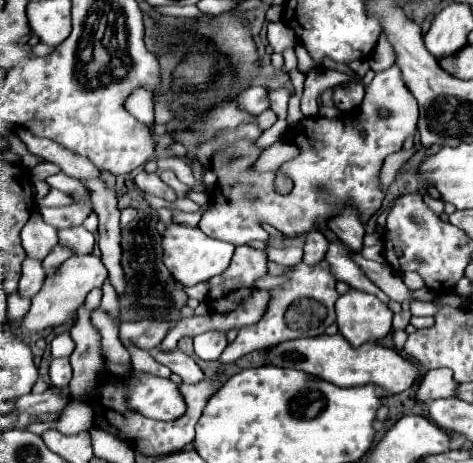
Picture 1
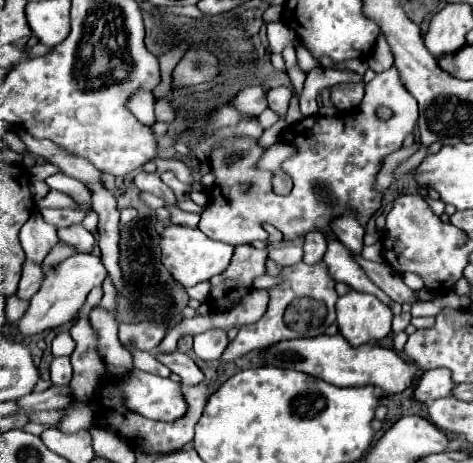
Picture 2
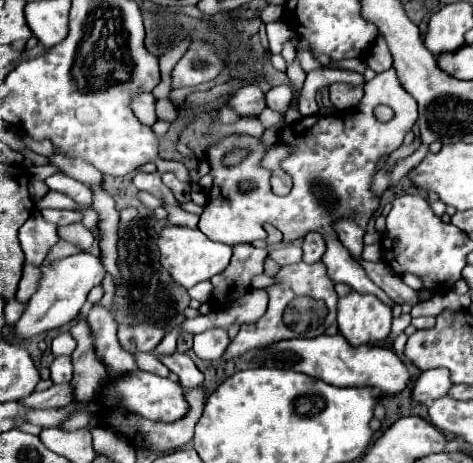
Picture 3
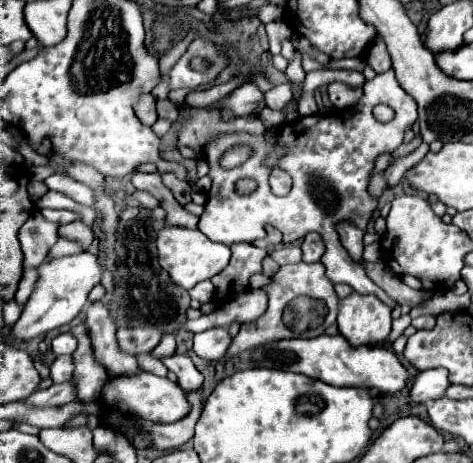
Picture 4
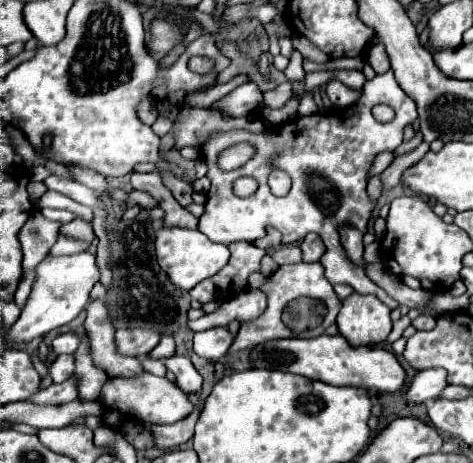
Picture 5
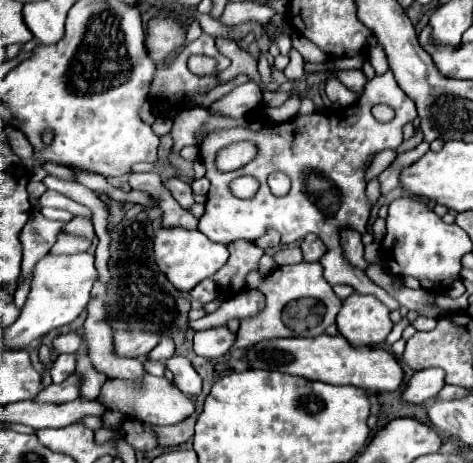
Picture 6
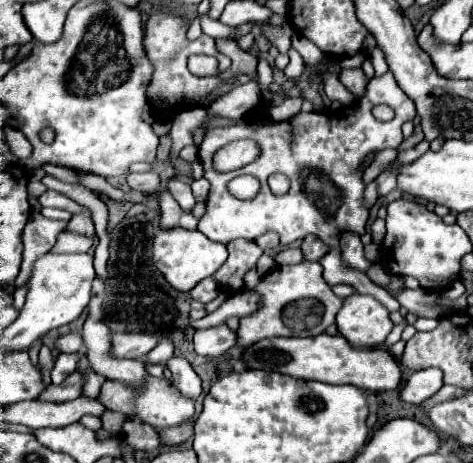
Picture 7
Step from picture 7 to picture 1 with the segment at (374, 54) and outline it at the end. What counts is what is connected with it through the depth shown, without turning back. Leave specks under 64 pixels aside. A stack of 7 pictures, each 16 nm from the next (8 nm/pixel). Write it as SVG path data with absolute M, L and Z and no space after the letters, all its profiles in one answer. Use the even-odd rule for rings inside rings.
M382 32L382 34L380 34L380 40L378 40L378 46L376 46L372 58L368 60L368 62L370 62L370 68L372 68L374 72L380 72L380 70L384 70L384 68L390 68L390 66L396 62L396 56L394 56L394 54L396 54L396 52L394 52L392 44L388 42L386 32Z

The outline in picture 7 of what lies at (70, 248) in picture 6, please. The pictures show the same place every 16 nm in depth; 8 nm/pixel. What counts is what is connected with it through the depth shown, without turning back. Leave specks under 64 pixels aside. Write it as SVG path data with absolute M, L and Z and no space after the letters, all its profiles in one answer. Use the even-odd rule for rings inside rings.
M62 232L58 236L58 242L54 244L52 252L58 254L74 254L74 252L88 252L88 248L92 246L92 240L84 238L84 236L72 236L72 232Z

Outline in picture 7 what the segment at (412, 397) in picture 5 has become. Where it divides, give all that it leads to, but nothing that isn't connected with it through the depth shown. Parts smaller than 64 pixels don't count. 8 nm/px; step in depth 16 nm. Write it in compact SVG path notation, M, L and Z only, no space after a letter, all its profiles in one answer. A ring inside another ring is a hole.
M428 368L428 370L418 370L410 374L408 382L404 384L400 392L400 398L408 404L422 404L444 386L442 376L444 374L440 368Z

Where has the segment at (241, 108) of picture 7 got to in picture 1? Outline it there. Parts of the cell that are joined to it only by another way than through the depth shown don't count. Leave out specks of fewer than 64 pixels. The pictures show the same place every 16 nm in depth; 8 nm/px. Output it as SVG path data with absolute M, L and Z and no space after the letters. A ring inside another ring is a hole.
M250 86L242 92L240 96L240 108L244 108L246 112L252 112L252 114L260 114L264 110L270 108L270 102L268 102L268 88L266 86Z

